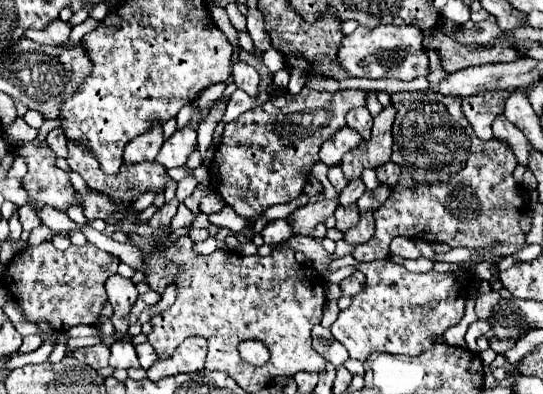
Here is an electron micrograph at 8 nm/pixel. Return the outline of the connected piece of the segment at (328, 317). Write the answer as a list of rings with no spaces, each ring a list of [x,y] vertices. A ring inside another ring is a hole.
[[[330,299],[328,305],[326,305],[326,309],[324,309],[324,317],[322,317],[320,323],[322,323],[324,327],[330,327],[330,325],[336,321],[338,313],[340,313],[340,309],[338,309],[338,301],[336,301],[336,299]]]

